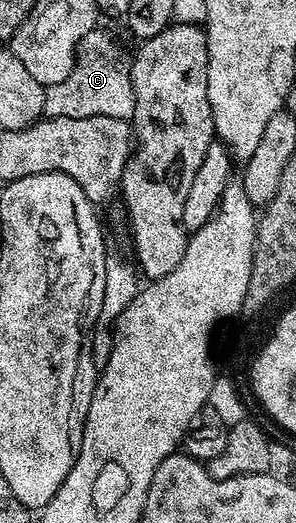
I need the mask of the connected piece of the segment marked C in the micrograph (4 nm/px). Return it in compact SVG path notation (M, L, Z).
M98 27L87 31L77 48L71 75L63 83L48 86L45 91L45 117L87 119L91 115L107 115L111 119L132 122L135 111L135 87L131 83L131 65L121 54L109 33Z

